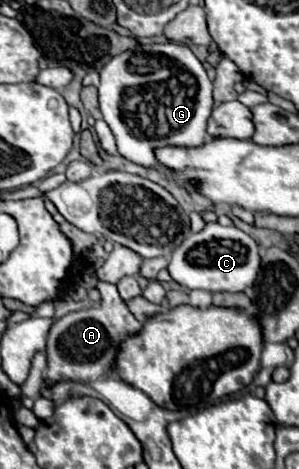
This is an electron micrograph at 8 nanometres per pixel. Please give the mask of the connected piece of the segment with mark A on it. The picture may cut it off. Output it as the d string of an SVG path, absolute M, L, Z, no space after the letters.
M99 282L101 304L97 308L69 312L67 316L59 318L51 326L51 336L47 336L47 378L49 382L57 382L61 378L69 380L95 380L95 378L109 378L109 366L113 362L113 354L121 342L129 334L141 330L141 324L133 318L125 302L121 300L117 286Z

